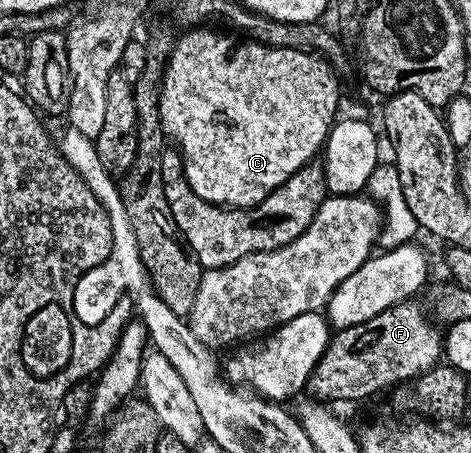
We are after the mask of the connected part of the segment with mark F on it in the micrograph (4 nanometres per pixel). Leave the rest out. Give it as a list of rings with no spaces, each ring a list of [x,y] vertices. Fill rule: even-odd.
[[[409,299],[386,307],[374,319],[358,323],[354,327],[337,329],[331,334],[331,341],[317,365],[310,374],[307,388],[312,389],[311,396],[324,403],[332,401],[360,401],[363,397],[372,397],[383,389],[403,386],[423,375],[427,369],[435,369],[442,357],[442,333],[432,326],[433,318],[424,314],[419,300]]]

